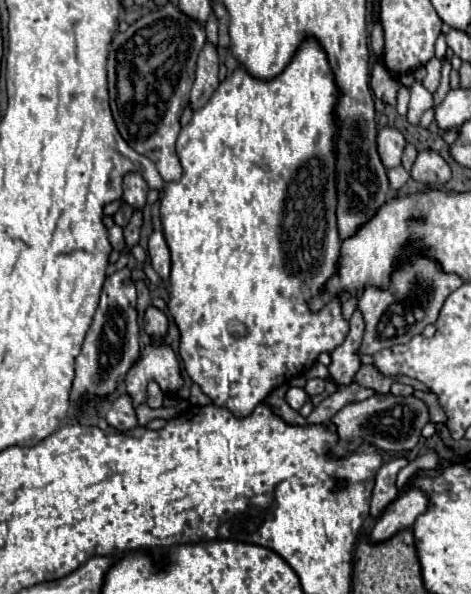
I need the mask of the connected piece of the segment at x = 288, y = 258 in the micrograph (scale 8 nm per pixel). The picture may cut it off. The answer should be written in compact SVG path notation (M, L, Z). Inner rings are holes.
M306 37L296 49L288 67L274 79L256 79L244 67L234 69L212 93L210 101L194 111L192 121L180 131L176 141L176 153L182 163L182 177L176 183L168 183L164 187L164 197L160 199L160 215L164 225L164 237L172 253L172 275L170 275L170 303L168 309L180 329L180 357L190 379L200 385L200 389L214 401L214 405L230 409L236 417L246 417L254 411L254 407L272 391L276 385L288 383L294 375L304 373L320 353L332 351L338 347L346 333L348 321L342 317L340 301L332 299L320 313L312 313L308 309L308 301L320 293L324 283L336 273L336 263L340 255L340 235L336 225L336 137L338 137L338 121L334 115L334 107L338 105L338 85L334 83L334 73L330 71L330 63L326 51L314 37ZM240 321L248 327L248 335L244 339L236 339L228 331L228 323Z

